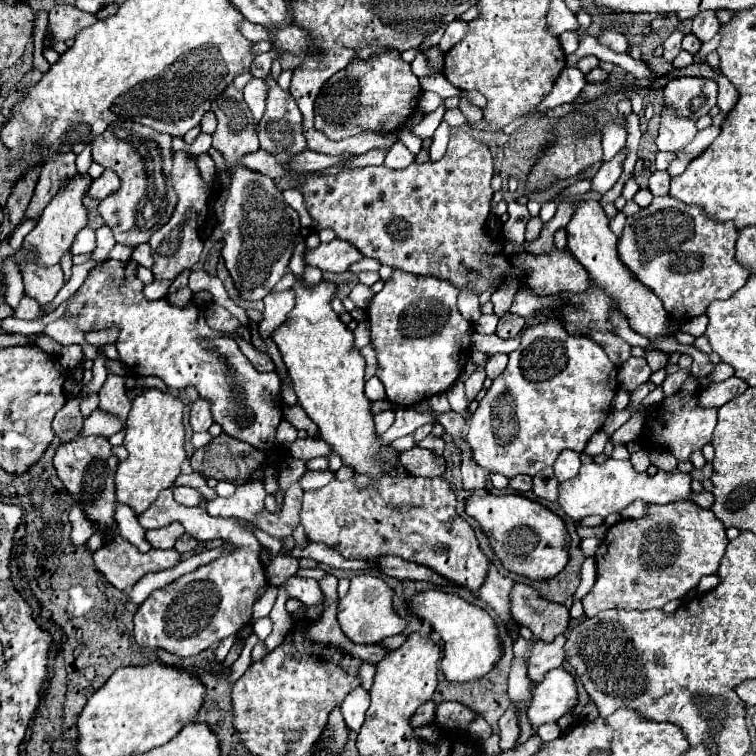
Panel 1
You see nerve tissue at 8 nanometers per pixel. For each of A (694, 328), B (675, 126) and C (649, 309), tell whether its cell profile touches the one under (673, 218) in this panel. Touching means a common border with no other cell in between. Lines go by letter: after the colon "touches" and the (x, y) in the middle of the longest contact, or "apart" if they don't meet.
A: touches (692, 317)
B: apart
C: touches (641, 281)

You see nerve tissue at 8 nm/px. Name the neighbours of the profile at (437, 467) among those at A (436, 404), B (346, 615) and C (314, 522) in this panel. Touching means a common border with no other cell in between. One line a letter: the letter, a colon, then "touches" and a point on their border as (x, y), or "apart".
A: apart
B: apart
C: touches (424, 476)

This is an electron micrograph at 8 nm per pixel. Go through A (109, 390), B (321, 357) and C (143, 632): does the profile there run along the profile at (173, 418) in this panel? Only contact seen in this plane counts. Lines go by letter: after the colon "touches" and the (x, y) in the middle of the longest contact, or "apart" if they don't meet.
A: touches (129, 410)
B: apart
C: touches (154, 500)

